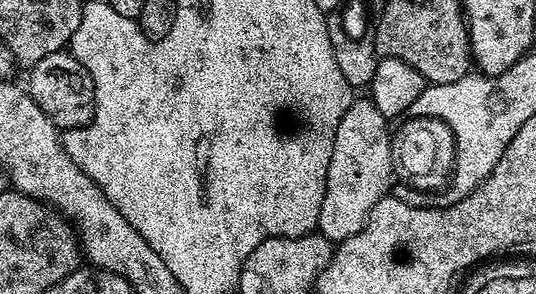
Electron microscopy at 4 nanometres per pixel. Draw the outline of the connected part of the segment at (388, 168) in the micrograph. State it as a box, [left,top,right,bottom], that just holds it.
[316,98,395,245]

